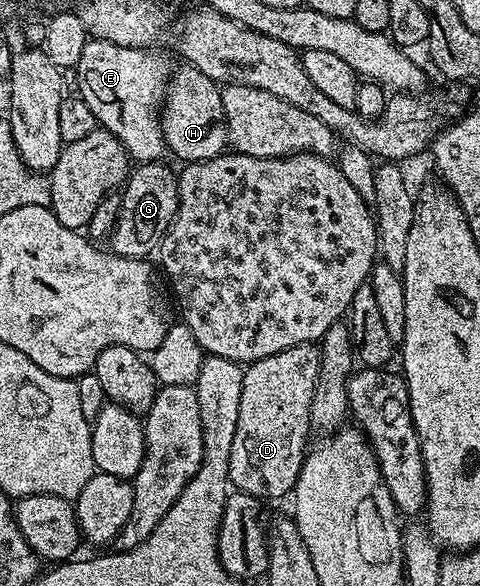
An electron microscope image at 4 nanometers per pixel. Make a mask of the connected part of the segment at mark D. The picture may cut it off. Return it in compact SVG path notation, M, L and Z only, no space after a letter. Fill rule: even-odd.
M304 343L291 349L283 349L271 357L263 357L244 368L243 393L239 393L239 425L235 425L235 441L231 441L229 458L229 482L242 495L253 495L259 501L281 499L297 486L297 478L307 454L305 442L311 436L309 414L311 397L315 393L315 381L321 360L320 346Z

